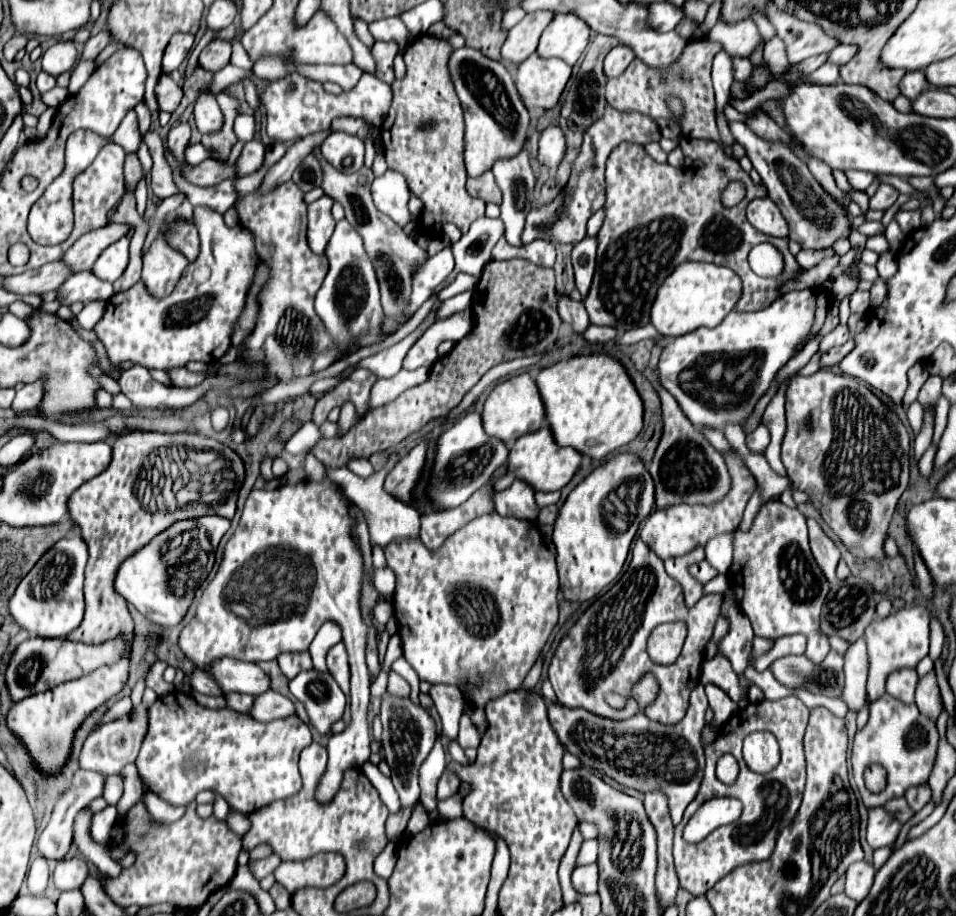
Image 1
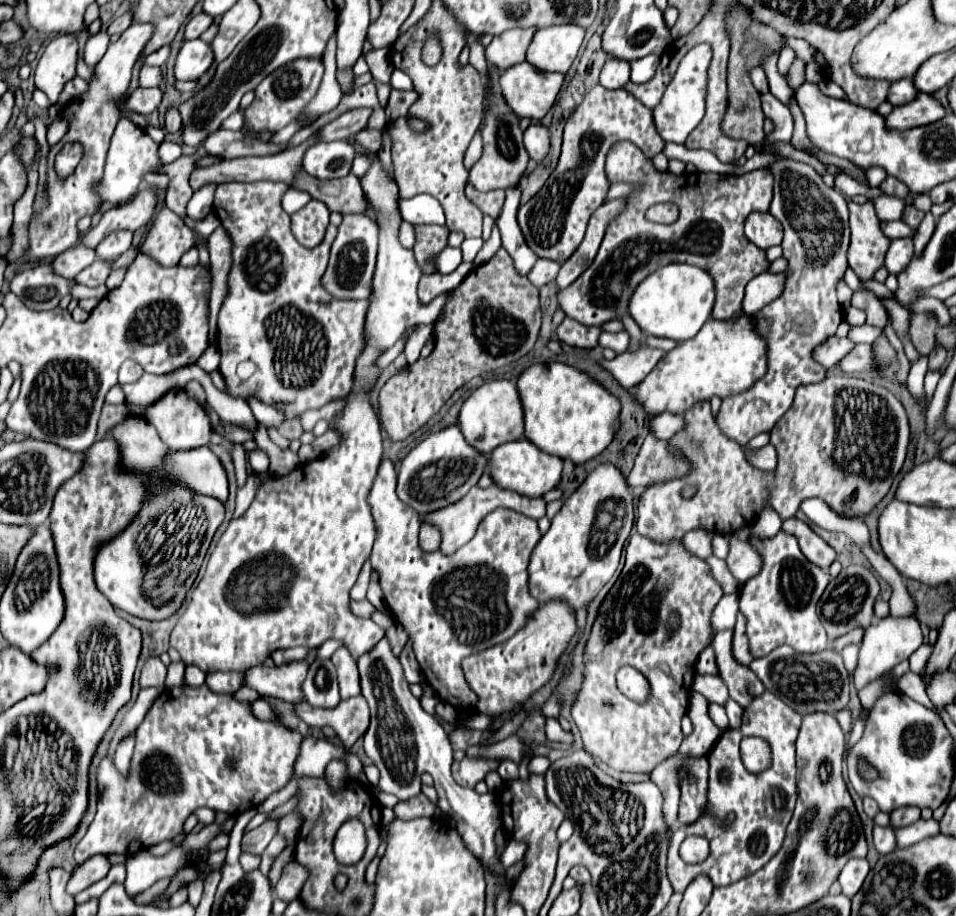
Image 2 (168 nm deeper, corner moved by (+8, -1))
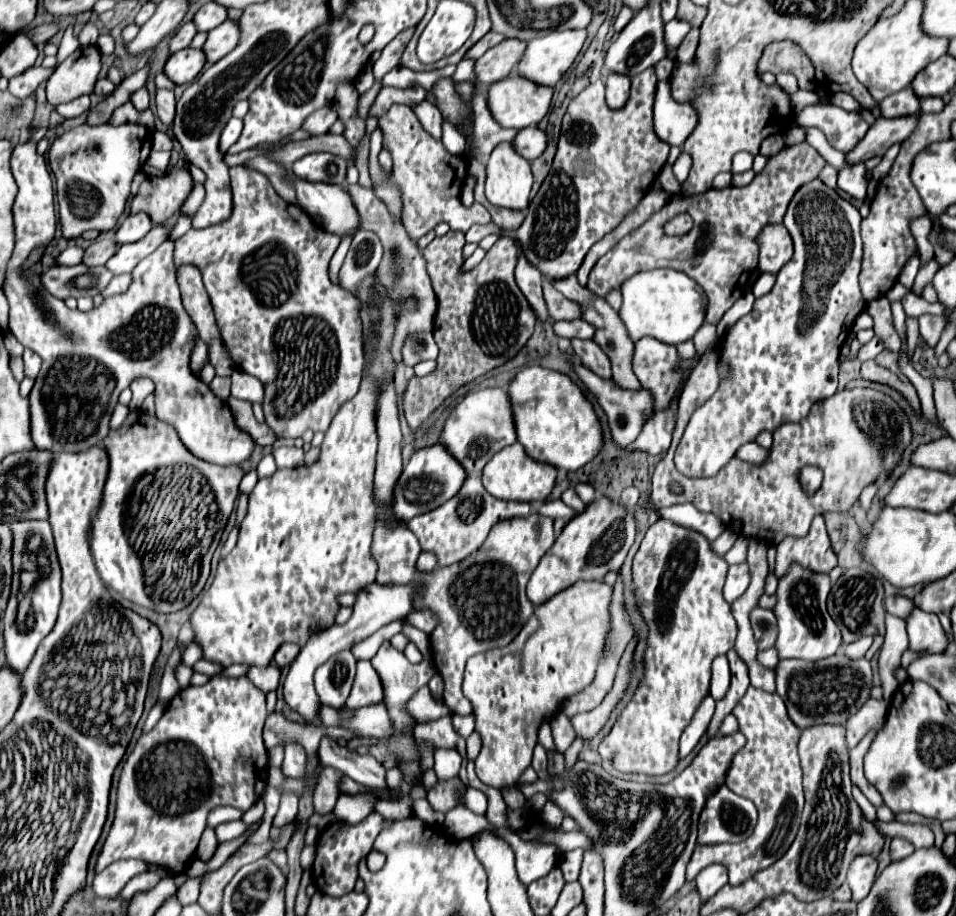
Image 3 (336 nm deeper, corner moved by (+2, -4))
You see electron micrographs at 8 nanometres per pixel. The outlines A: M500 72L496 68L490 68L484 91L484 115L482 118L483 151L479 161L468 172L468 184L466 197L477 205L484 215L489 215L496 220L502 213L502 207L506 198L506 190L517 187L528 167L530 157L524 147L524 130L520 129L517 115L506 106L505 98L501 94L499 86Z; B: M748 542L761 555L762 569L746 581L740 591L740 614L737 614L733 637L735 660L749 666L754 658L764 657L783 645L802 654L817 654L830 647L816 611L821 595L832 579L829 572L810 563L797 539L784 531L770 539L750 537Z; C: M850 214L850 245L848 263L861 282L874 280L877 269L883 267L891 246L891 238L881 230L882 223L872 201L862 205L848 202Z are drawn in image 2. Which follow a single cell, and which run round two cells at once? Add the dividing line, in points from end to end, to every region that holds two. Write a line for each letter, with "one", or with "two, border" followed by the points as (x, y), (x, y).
A: two, border (468, 183), (470, 182), (479, 191), (505, 190)
B: two, border (740, 614), (745, 618), (745, 634), (748, 638), (750, 653), (754, 657)
C: one

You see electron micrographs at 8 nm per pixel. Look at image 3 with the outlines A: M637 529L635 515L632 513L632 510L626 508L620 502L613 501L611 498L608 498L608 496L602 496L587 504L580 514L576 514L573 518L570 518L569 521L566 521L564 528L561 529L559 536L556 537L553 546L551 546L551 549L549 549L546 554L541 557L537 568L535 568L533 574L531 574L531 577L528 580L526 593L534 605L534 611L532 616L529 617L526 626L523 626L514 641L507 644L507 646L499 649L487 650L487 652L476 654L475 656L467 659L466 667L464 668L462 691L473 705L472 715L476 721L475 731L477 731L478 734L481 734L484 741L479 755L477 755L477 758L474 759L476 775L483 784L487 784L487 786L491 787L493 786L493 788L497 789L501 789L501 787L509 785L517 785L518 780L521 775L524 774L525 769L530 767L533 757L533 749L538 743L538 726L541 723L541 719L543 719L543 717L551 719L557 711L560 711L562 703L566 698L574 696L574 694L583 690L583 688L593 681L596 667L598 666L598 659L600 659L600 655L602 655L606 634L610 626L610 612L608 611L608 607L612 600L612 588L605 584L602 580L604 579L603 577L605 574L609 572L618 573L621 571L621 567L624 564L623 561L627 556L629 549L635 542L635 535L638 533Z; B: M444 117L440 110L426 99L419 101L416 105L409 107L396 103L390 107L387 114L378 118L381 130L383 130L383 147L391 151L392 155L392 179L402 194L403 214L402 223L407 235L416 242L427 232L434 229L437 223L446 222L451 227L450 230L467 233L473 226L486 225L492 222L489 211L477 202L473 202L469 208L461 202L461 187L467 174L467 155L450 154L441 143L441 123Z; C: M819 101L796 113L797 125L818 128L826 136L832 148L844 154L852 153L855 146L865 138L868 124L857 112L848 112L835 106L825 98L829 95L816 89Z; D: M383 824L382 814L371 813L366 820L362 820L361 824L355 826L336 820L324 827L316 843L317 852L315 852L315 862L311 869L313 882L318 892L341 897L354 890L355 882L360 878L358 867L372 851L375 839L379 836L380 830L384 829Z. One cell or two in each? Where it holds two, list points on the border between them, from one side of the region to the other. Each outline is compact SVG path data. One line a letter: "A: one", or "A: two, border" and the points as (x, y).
A: two, border (601, 581), (578, 580), (558, 591), (541, 604), (534, 606)
B: two, border (412, 107), (412, 111), (420, 123), (431, 134), (440, 139)
C: one
D: one

